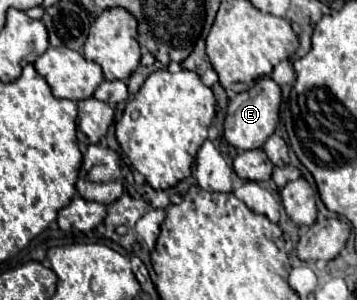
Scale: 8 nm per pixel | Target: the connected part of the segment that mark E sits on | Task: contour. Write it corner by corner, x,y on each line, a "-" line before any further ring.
268,76
260,78
248,92
242,92
234,100
230,100
226,110
226,120
224,120
224,138
228,140
228,144
232,144
236,150
262,148
280,120
278,118
280,100
282,100
280,86

